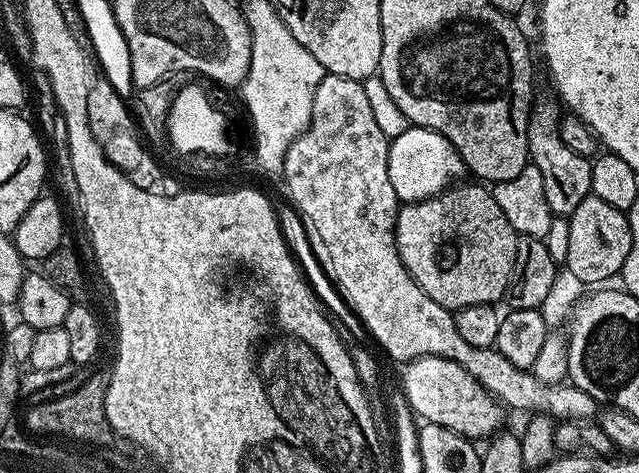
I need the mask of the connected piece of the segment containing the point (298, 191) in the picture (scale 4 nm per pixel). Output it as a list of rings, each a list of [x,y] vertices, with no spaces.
[[[328,74],[320,82],[312,101],[312,116],[309,127],[287,148],[285,157],[285,186],[289,189],[288,201],[301,215],[310,238],[310,246],[319,264],[329,275],[337,291],[349,309],[364,324],[368,337],[374,338],[395,361],[408,364],[415,358],[425,358],[430,354],[436,358],[446,358],[459,364],[472,376],[486,392],[493,395],[502,407],[513,410],[529,410],[549,415],[554,420],[570,418],[576,422],[593,420],[598,417],[599,403],[583,388],[566,380],[558,386],[548,386],[538,380],[532,372],[515,368],[507,356],[495,348],[475,348],[459,336],[455,328],[453,314],[444,310],[407,272],[397,251],[397,241],[393,229],[397,223],[399,203],[395,188],[391,188],[391,176],[387,176],[387,156],[391,139],[378,127],[362,81],[349,77]]]

